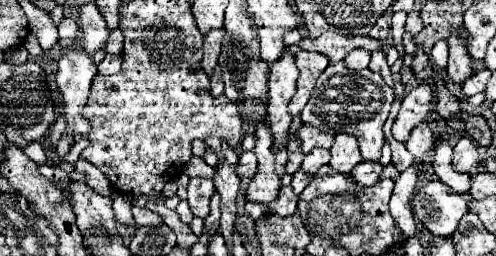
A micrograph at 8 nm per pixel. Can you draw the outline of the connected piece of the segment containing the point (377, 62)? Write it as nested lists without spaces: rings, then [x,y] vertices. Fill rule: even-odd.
[[[372,52],[372,60],[370,60],[370,66],[368,66],[368,68],[370,68],[372,72],[378,72],[388,86],[394,84],[394,82],[392,82],[392,76],[390,76],[390,66],[388,66],[388,62],[386,62],[386,54],[384,54],[384,52]]]

